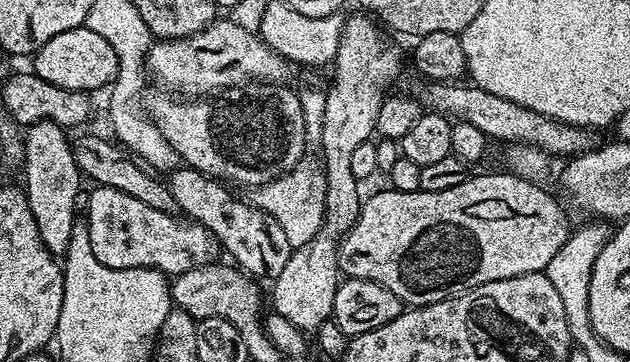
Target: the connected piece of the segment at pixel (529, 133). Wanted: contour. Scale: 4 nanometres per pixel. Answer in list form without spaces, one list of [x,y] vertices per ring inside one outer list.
[[[432,83],[425,91],[422,101],[431,112],[441,113],[443,117],[451,119],[453,122],[465,121],[466,123],[474,123],[474,127],[478,127],[478,131],[482,131],[485,137],[496,141],[516,141],[512,143],[523,143],[525,146],[539,149],[545,155],[557,153],[563,159],[571,159],[577,153],[586,153],[590,149],[594,149],[598,145],[598,139],[592,129],[583,129],[577,125],[567,125],[561,121],[554,120],[553,117],[542,115],[533,109],[522,107],[518,103],[514,103],[510,99],[502,99],[498,95],[490,95],[484,89],[478,89],[472,83],[460,85],[462,83]]]

